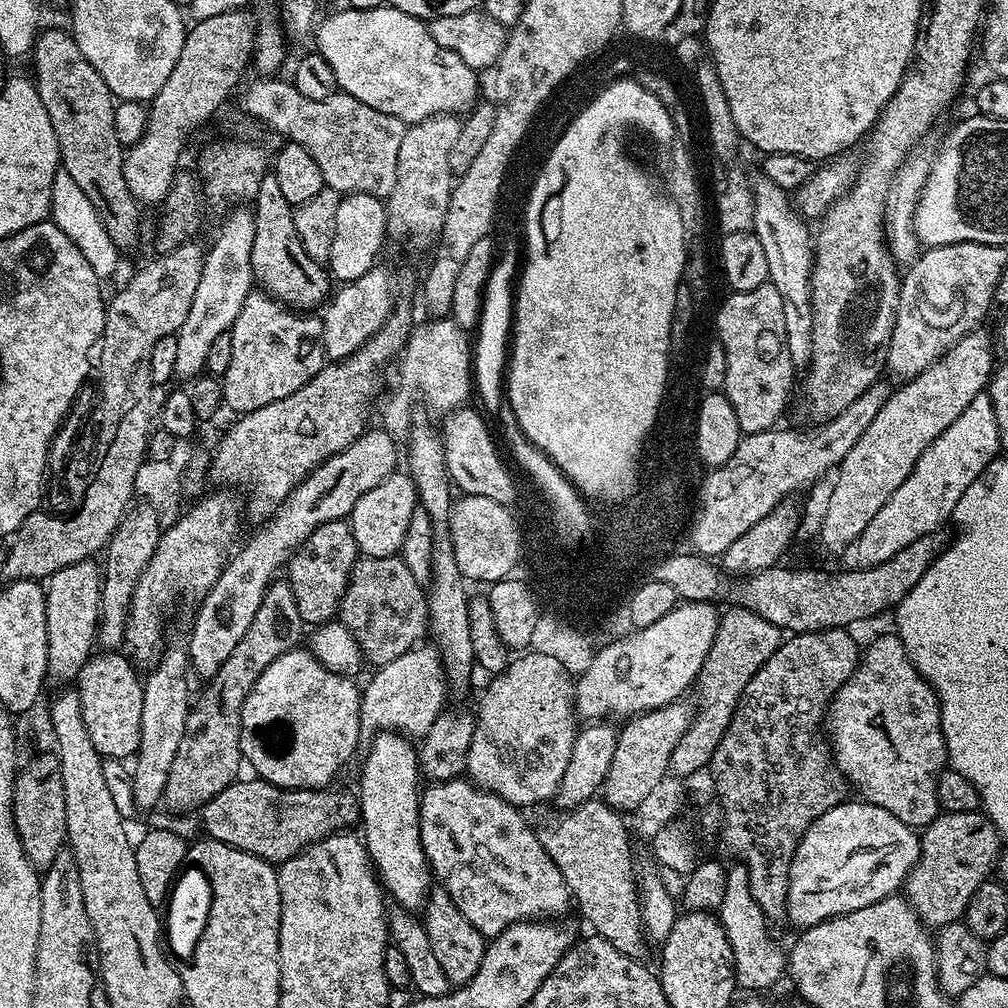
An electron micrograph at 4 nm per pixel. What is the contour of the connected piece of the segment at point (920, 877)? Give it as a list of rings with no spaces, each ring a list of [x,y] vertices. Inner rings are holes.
[[[983,811],[945,812],[919,833],[920,857],[904,879],[902,895],[929,929],[957,923],[967,913],[974,890],[993,875],[1002,837]]]

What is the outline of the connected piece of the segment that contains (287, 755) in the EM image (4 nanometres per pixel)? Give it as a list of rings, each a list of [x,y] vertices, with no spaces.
[[[293,650],[282,654],[278,658],[274,658],[274,662],[270,662],[270,666],[266,666],[266,670],[262,670],[262,674],[258,678],[258,682],[254,682],[254,686],[250,690],[250,694],[246,694],[246,702],[242,706],[242,722],[240,723],[240,755],[253,768],[255,775],[259,779],[268,781],[269,784],[277,784],[280,788],[307,788],[309,790],[320,790],[328,784],[340,771],[344,768],[344,763],[351,758],[356,752],[356,747],[362,743],[360,735],[360,698],[362,695],[359,687],[352,685],[353,681],[347,676],[340,676],[337,672],[322,666],[322,662],[318,662],[312,656],[311,651]]]

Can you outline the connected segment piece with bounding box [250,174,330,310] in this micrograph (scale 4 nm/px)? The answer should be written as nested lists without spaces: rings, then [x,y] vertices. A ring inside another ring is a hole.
[[[276,175],[264,176],[254,201],[256,229],[254,250],[250,254],[252,278],[273,300],[293,310],[312,310],[315,304],[323,305],[329,299],[330,276],[325,265],[314,262],[314,258],[302,250],[298,230],[294,230],[293,211],[293,205],[282,198],[282,189],[278,187]]]

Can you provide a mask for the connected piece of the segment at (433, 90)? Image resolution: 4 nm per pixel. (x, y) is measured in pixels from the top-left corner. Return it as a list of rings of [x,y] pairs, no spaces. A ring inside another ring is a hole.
[[[347,6],[341,8],[341,12],[326,17],[324,21],[321,19],[314,28],[315,51],[330,64],[330,70],[334,70],[339,91],[366,102],[366,106],[374,106],[374,110],[382,110],[382,114],[397,116],[405,125],[422,122],[427,116],[460,114],[477,103],[477,69],[466,66],[454,50],[438,46],[428,33],[428,24],[420,17],[391,6],[365,12]]]

